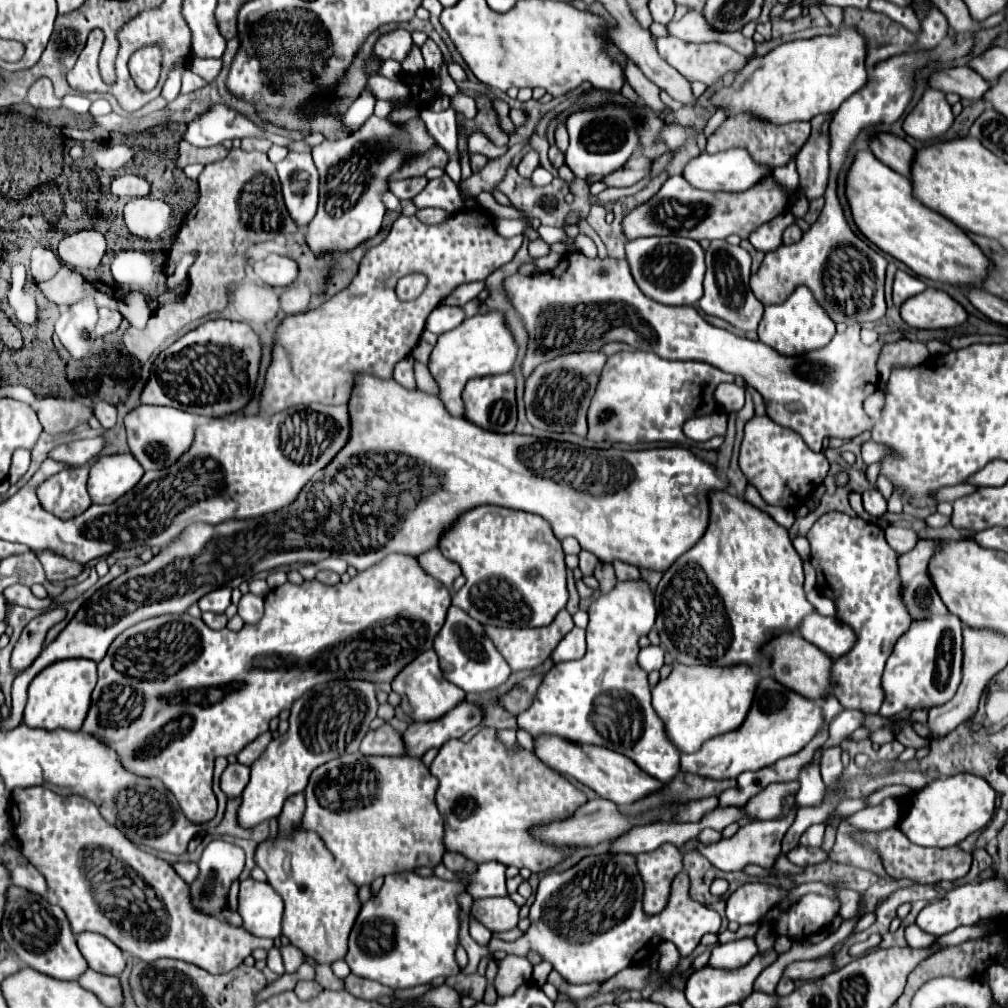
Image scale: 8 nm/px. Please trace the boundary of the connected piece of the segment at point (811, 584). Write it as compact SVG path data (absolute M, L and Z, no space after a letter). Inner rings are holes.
M809 560L804 561L803 570L805 573L804 590L811 592L811 590L815 590L815 570Z

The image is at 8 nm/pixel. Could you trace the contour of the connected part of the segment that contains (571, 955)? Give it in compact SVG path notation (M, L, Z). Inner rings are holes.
M601 854L601 856L583 858L579 864L575 864L573 868L569 868L565 872L549 872L541 878L537 894L535 894L535 902L533 902L531 912L529 912L531 926L515 942L505 944L503 940L493 938L487 948L479 946L469 936L469 918L461 910L459 912L459 920L461 920L459 944L469 954L469 964L463 968L463 972L467 972L467 974L475 972L479 960L486 957L487 952L505 950L507 954L515 954L515 956L527 956L529 952L537 952L541 956L541 960L549 962L553 966L553 970L557 970L569 984L585 984L585 982L593 982L593 980L599 980L599 978L607 980L607 978L615 976L617 972L621 972L623 968L647 960L663 940L673 942L681 950L681 956L689 956L695 950L695 946L699 944L703 934L719 932L719 926L721 926L721 916L715 910L709 910L707 906L691 900L689 887L690 881L687 873L680 872L674 879L674 896L671 896L671 902L657 916L647 916L647 914L643 914L643 908L641 908L641 904L643 904L643 882L641 882L641 876L635 868L635 856ZM555 914L567 914L569 916L567 924L563 926L563 934L555 932Z

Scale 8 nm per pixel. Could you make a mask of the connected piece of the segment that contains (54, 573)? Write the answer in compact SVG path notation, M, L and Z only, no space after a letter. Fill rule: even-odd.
M35 552L35 554L39 556L39 560L41 560L43 568L45 568L47 580L51 580L51 582L75 578L83 570L83 564L67 560L67 558L61 558L61 556L53 554L53 552Z

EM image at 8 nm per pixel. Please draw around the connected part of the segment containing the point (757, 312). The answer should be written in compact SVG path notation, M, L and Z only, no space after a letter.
M713 240L705 252L705 260L707 260L705 294L699 300L699 308L709 316L717 316L729 322L737 330L743 330L743 332L757 330L765 308L761 306L761 302L755 298L755 294L749 288L749 274L751 274L749 252L743 250L741 246L727 244L725 240Z

